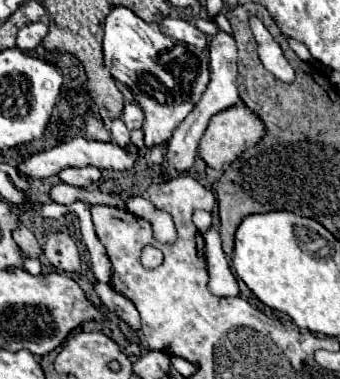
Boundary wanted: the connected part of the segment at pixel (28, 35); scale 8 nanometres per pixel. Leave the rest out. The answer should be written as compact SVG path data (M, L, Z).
M41 20L33 22L29 26L23 26L17 32L17 48L19 50L33 50L43 40L45 34L47 34L47 24Z

